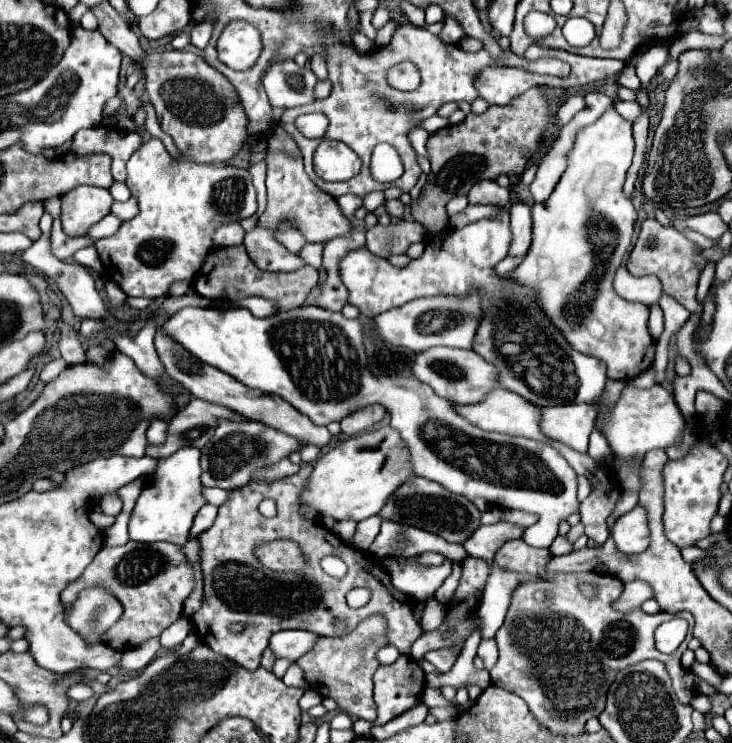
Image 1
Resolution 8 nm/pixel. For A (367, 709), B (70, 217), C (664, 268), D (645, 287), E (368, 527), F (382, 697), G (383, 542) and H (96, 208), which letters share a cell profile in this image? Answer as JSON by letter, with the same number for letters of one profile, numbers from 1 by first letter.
{"A":1,"B":2,"C":3,"D":4,"E":5,"F":6,"G":7,"H":2}

